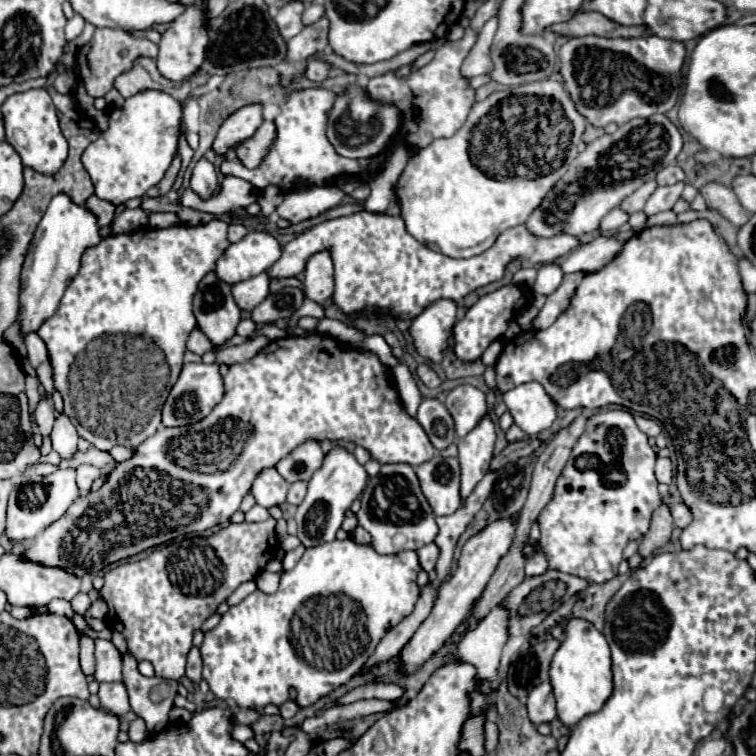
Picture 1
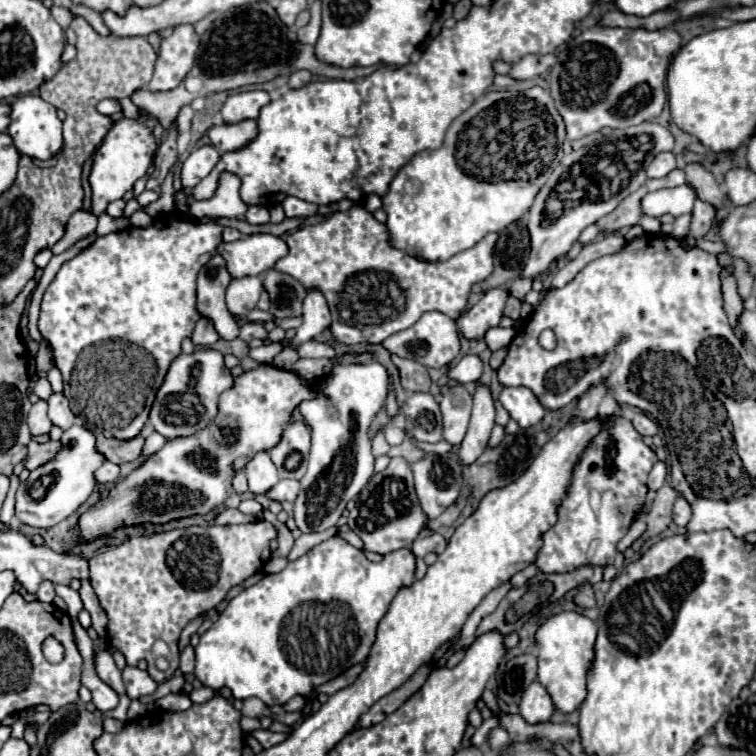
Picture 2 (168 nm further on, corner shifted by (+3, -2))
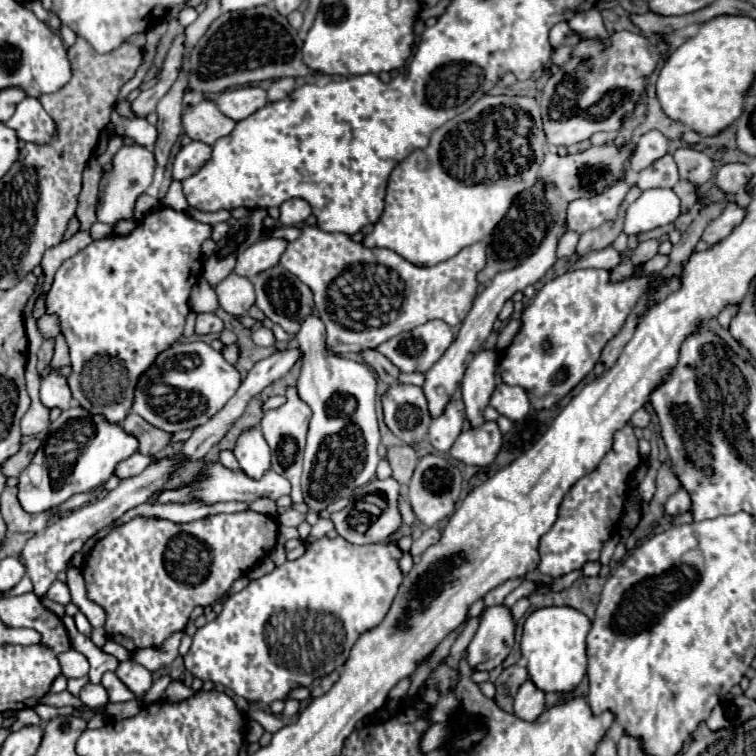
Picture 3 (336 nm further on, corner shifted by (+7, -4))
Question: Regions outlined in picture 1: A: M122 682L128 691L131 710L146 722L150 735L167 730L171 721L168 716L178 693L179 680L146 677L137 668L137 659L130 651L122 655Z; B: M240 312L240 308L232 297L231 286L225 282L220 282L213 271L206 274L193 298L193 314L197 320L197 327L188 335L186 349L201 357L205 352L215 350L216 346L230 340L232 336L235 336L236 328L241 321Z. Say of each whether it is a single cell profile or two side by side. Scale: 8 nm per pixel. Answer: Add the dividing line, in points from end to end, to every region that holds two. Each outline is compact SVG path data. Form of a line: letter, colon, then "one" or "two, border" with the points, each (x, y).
A: one
B: two, border (197, 326), (209, 341), (211, 349)

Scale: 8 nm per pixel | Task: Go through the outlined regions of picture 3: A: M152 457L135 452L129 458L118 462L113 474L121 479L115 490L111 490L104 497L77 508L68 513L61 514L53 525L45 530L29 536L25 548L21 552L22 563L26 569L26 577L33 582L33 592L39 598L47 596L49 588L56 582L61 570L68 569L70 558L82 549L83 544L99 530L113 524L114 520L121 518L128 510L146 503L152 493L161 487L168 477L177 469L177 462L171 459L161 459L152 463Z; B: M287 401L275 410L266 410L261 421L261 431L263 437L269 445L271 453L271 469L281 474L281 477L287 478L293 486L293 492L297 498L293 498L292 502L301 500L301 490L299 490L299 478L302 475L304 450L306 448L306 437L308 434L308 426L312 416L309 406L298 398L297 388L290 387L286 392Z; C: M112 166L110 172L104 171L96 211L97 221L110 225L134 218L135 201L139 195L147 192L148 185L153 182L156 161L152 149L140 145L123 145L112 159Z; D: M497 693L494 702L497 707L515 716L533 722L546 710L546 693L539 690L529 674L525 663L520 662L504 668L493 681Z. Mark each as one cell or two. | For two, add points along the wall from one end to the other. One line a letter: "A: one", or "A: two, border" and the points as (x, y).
A: two, border (151, 463), (133, 477), (121, 480)
B: one
C: one
D: two, border (528, 679), (516, 692), (513, 700), (514, 712)

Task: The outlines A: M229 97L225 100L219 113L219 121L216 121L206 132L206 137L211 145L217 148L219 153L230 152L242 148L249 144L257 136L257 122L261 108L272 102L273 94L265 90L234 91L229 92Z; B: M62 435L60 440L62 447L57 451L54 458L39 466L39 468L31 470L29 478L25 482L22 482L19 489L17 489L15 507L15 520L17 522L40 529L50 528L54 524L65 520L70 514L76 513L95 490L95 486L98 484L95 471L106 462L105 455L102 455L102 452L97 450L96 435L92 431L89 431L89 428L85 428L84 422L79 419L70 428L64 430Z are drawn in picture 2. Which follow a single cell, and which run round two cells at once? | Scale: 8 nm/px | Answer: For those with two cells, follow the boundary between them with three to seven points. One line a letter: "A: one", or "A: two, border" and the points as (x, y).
A: two, border (220, 120), (227, 123), (235, 123), (241, 119), (248, 118), (255, 120)
B: one

